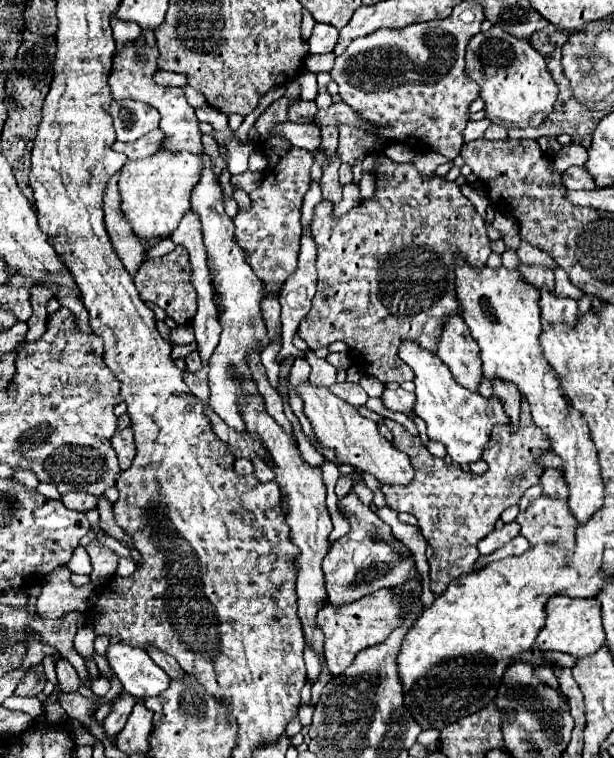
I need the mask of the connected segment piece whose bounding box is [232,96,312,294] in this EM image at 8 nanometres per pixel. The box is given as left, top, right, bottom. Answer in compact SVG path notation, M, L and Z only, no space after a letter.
M282 96L254 124L260 134L258 148L268 156L268 168L264 170L264 182L260 184L260 188L256 188L250 194L252 206L248 210L238 210L236 218L232 220L236 226L234 240L244 250L248 266L254 270L260 282L264 282L266 294L280 294L286 278L296 272L300 234L302 234L300 206L310 186L310 166L312 166L310 152L292 146L284 136L276 138L270 136L274 124L286 122L286 112L290 104L294 102Z

